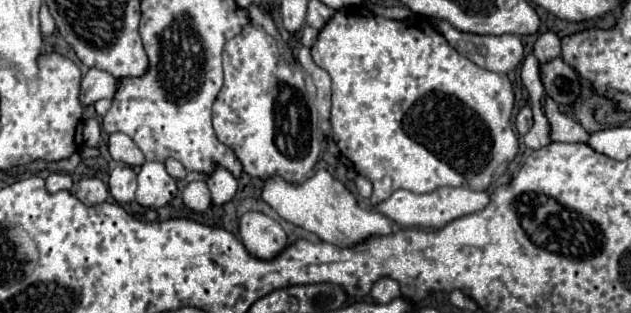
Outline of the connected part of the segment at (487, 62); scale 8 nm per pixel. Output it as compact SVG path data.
M433 19L433 23L455 51L487 71L509 73L523 61L523 45L515 35L473 35L457 31L447 21Z

